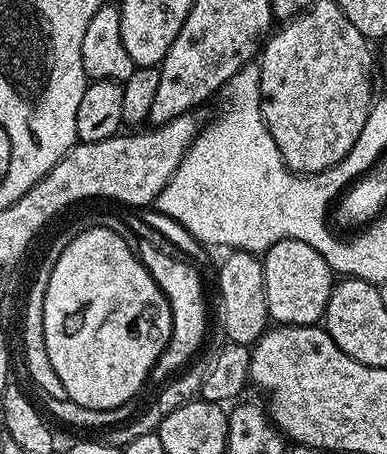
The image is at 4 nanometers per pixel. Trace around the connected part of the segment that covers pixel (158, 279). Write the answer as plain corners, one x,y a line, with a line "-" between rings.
149,241
136,242
135,252
141,266
151,275
151,279
161,289
171,311
171,335
167,347
151,367
148,384
161,387
177,377
201,353
211,329
209,309
205,306
205,285
197,274
198,266
190,263
184,256
164,253

